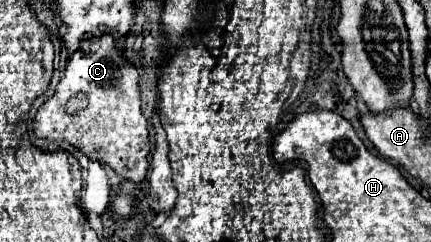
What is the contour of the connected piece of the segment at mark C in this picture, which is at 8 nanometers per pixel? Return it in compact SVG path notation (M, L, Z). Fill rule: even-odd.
M113 35L83 39L79 49L67 59L65 73L55 87L51 99L47 99L33 119L37 137L49 141L67 141L83 151L89 159L97 159L115 169L129 181L141 181L147 173L147 155L151 151L147 119L141 113L139 97L139 71L115 45ZM77 95L87 95L87 107L75 115L65 111L67 101Z

